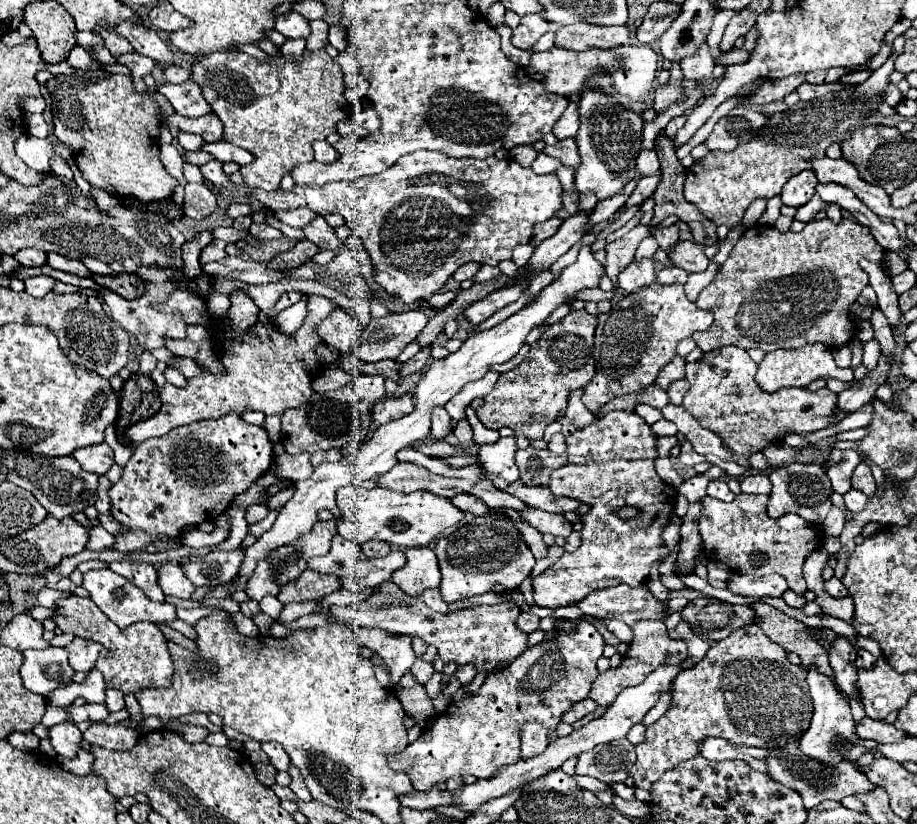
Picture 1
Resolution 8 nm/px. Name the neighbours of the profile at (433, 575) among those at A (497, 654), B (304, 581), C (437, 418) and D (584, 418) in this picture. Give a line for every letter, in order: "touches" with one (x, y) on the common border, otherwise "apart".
A: touches (402, 589)
B: apart
C: apart
D: apart

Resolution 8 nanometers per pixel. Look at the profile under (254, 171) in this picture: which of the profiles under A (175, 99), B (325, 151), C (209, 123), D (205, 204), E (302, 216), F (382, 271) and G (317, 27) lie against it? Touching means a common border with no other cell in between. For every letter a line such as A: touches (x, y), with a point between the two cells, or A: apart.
A: touches (202, 93)
B: touches (313, 148)
C: touches (220, 122)
D: apart
E: apart
F: touches (263, 189)
G: touches (314, 50)

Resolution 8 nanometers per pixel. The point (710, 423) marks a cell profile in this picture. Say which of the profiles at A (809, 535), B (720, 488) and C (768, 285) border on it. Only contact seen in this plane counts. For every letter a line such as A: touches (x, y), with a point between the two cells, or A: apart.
A: apart
B: apart
C: touches (727, 345)

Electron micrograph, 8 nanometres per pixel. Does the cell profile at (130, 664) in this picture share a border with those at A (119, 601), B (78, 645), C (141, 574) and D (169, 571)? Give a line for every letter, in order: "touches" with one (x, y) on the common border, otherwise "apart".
A: touches (114, 622)
B: touches (98, 644)
C: apart
D: apart

